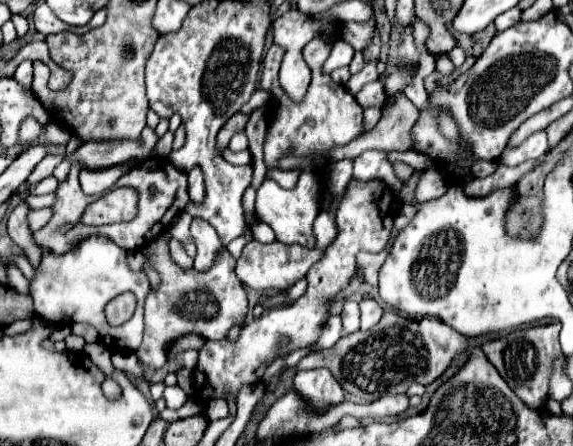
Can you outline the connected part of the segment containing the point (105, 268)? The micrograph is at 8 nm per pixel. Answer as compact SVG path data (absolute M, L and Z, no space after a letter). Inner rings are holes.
M90 235L84 241L80 241L74 249L62 255L44 251L36 275L30 283L34 313L54 327L68 323L88 323L96 327L102 343L110 351L136 351L142 343L144 299L150 293L150 283L146 273L130 269L126 255L126 249L120 249L114 241L110 241L110 237L104 235ZM126 291L132 291L138 299L136 313L124 325L108 327L102 309L110 299Z

